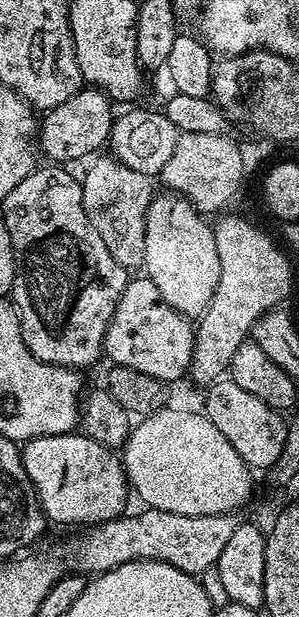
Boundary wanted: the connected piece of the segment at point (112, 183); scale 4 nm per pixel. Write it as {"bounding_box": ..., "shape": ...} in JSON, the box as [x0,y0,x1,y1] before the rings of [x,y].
{"bounding_box":[82,156,154,268],"shape":[[[115,156],[108,158],[97,157],[92,167],[84,170],[84,180],[82,183],[82,200],[84,207],[96,226],[98,236],[102,236],[102,244],[110,248],[110,256],[118,260],[126,268],[139,267],[144,260],[144,237],[146,236],[146,216],[154,197],[152,190],[153,179],[142,172],[134,172],[134,168],[126,168]]]}

